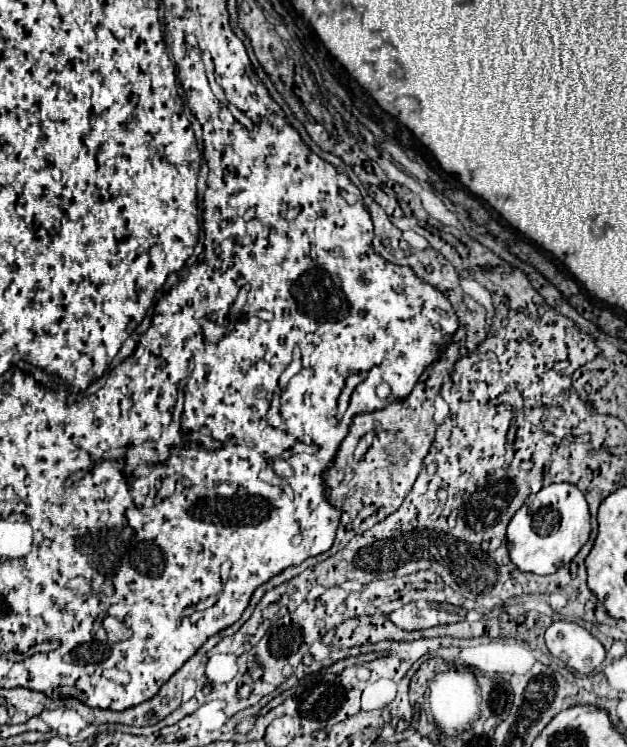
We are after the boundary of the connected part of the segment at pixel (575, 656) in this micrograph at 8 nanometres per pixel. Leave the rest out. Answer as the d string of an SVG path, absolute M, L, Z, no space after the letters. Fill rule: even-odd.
M553 622L545 634L547 648L577 674L591 674L605 660L603 644L575 622Z

